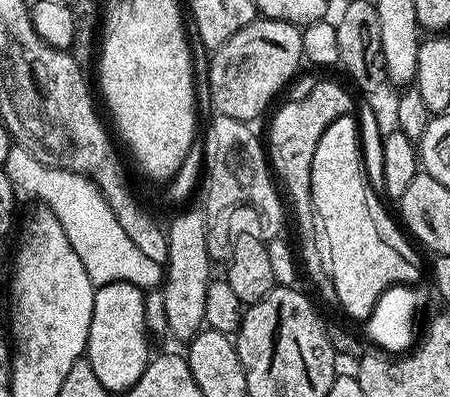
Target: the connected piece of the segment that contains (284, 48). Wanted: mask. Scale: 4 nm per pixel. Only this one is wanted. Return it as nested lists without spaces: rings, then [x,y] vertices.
[[[258,17],[216,48],[209,63],[209,95],[216,110],[246,121],[268,112],[269,102],[292,81],[297,66],[303,63],[301,33],[302,28],[294,23]]]

